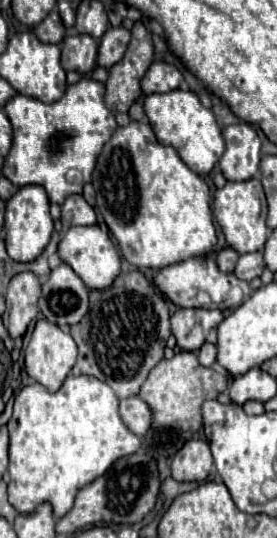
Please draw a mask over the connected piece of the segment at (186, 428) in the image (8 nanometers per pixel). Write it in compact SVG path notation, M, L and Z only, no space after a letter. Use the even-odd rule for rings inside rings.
M179 351L173 359L161 359L139 391L139 397L153 413L151 429L147 435L143 435L145 449L165 459L173 457L189 439L197 437L201 431L201 403L205 399L215 399L223 389L227 389L227 373L219 375L215 369L201 367L197 355L191 351Z

